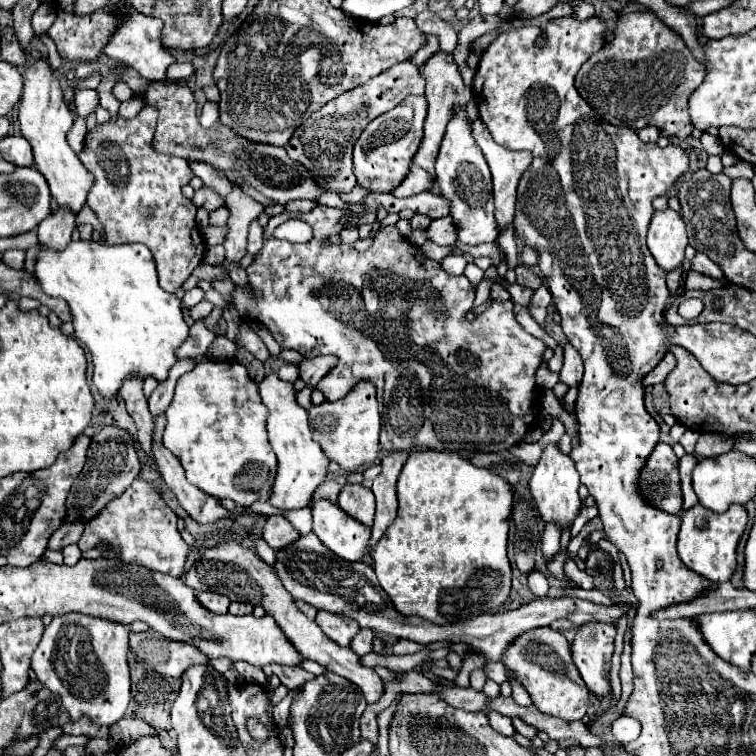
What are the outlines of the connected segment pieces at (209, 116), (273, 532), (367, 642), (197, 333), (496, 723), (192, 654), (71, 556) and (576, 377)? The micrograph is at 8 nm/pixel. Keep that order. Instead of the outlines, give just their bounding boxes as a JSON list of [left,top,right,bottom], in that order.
[[200,101,220,129],[264,515,300,551],[352,631,374,657],[178,319,214,357],[482,707,516,737],[160,641,208,677],[62,545,80,565],[560,341,584,387]]

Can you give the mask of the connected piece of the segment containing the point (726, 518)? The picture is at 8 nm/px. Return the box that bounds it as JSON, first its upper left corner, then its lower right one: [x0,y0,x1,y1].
[678,503,746,583]

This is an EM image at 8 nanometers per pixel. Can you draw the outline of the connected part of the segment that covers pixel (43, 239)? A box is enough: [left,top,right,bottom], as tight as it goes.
[36,209,76,251]

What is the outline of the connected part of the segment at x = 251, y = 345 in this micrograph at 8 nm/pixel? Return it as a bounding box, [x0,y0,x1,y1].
[240,323,270,363]

